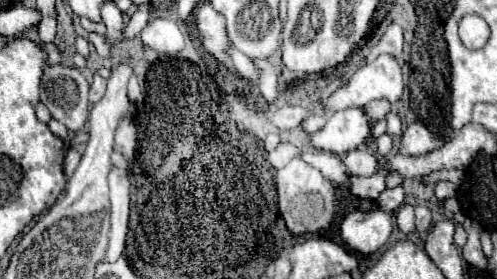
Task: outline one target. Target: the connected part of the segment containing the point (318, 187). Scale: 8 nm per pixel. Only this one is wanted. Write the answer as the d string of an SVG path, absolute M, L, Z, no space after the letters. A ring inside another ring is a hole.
M300 157L292 159L286 167L276 171L276 187L278 187L278 207L284 217L288 229L296 235L314 233L326 229L334 217L334 187L322 173L310 167Z

